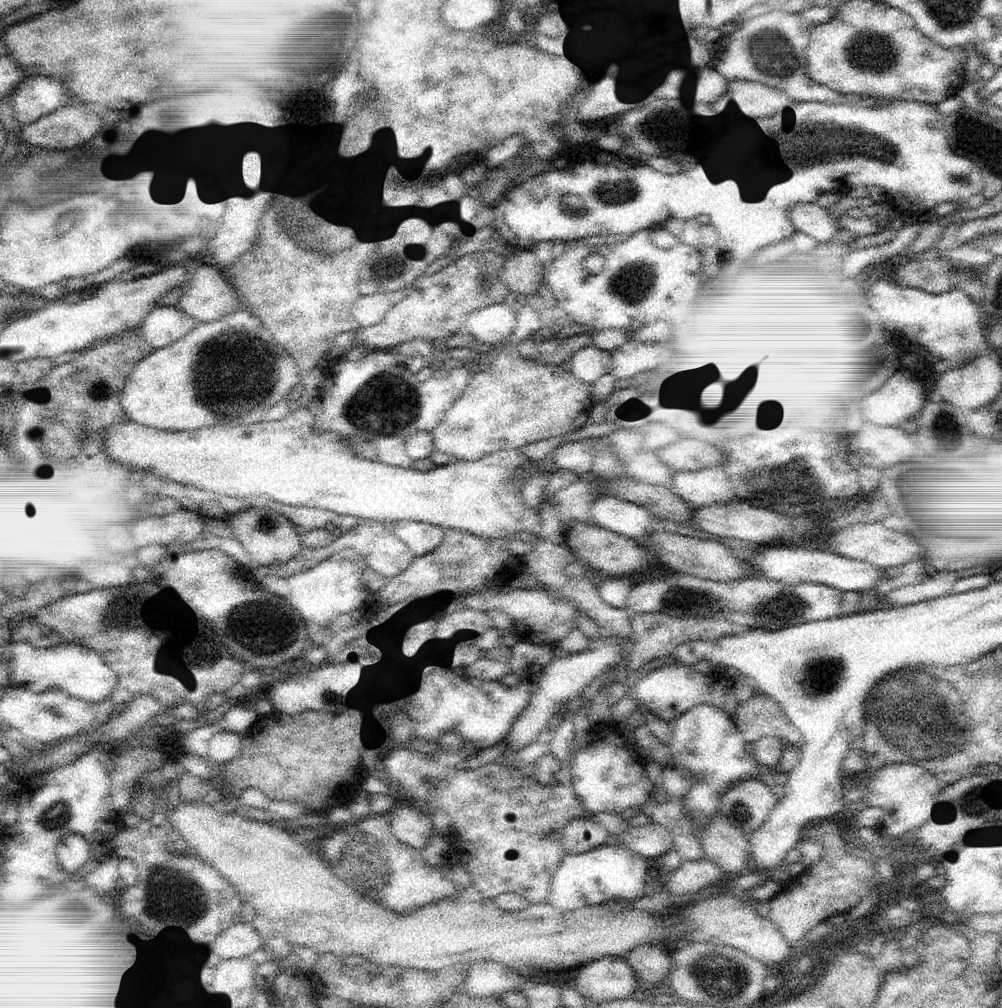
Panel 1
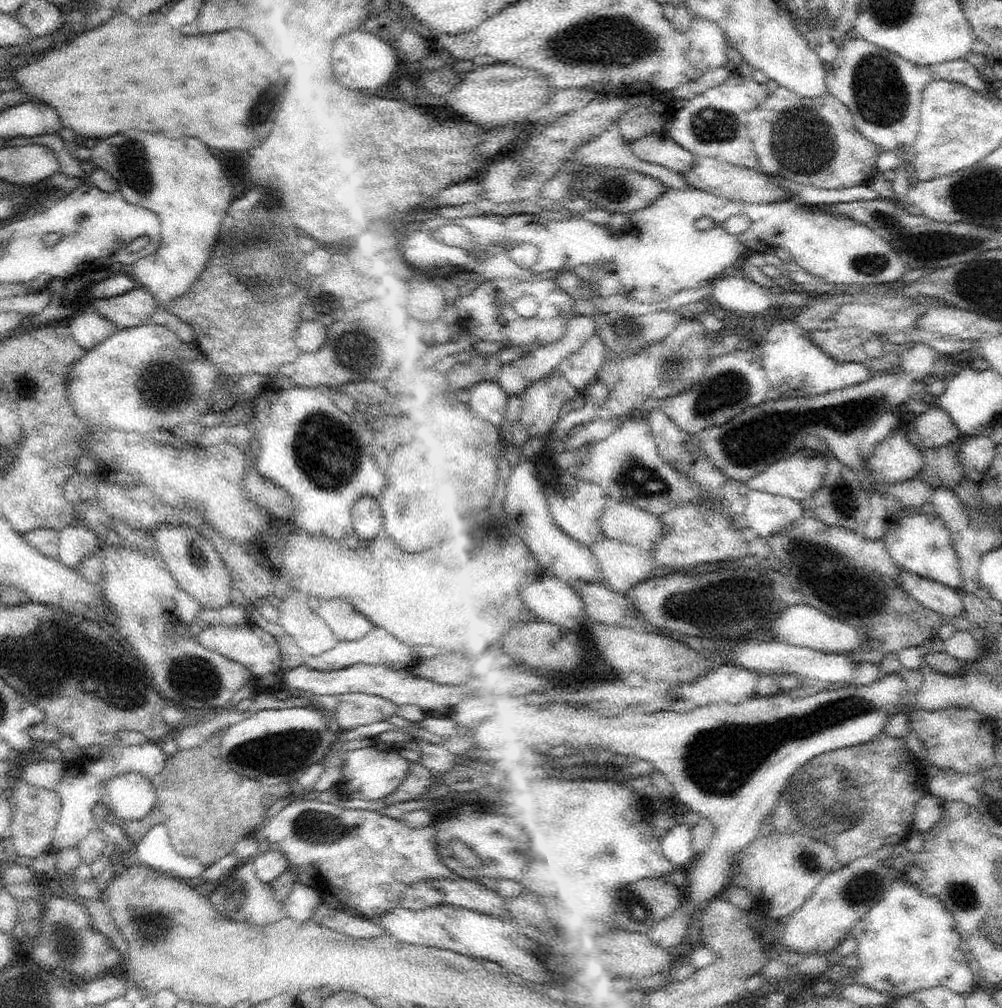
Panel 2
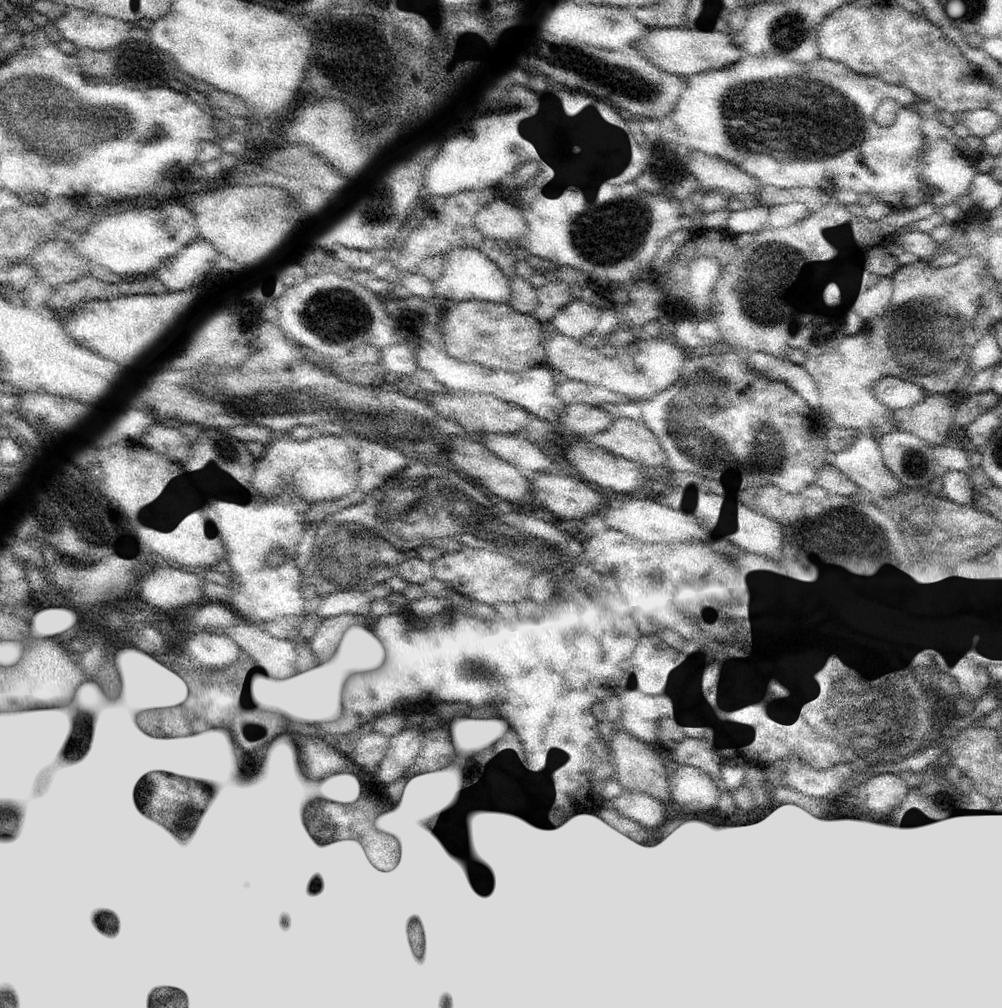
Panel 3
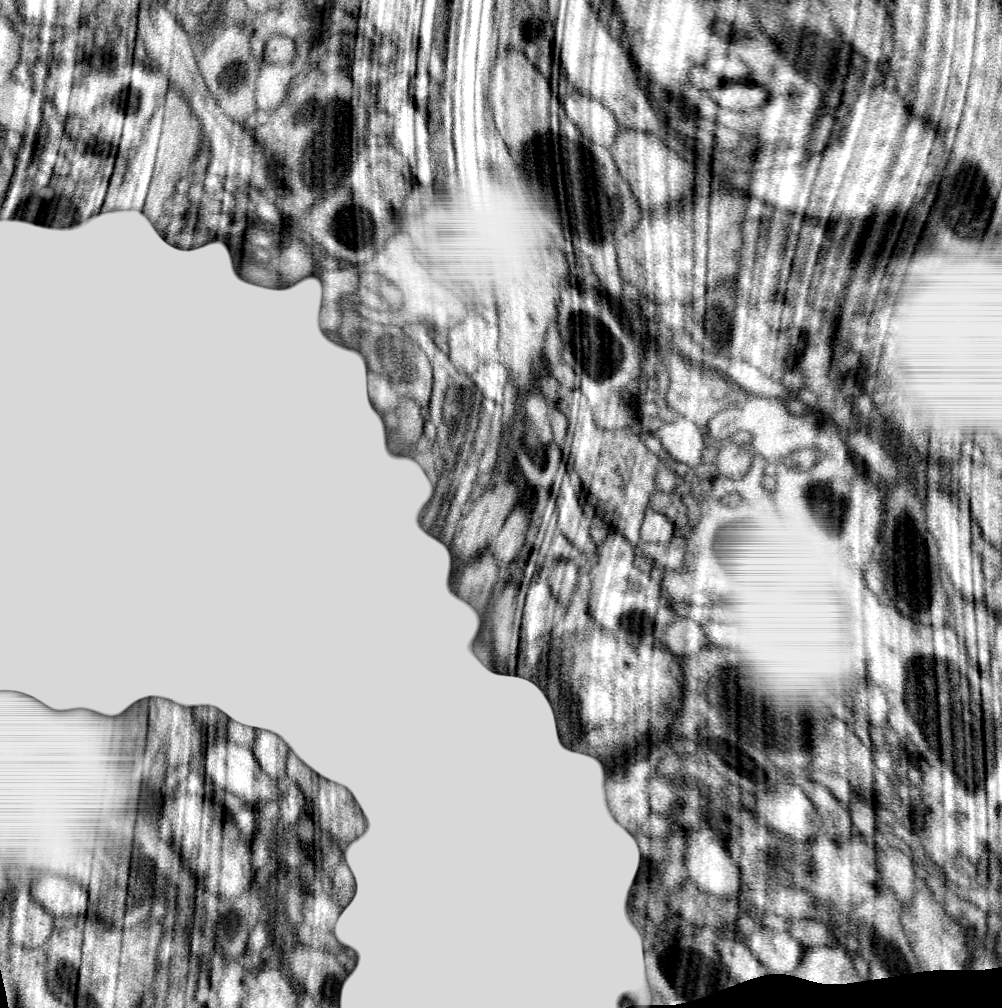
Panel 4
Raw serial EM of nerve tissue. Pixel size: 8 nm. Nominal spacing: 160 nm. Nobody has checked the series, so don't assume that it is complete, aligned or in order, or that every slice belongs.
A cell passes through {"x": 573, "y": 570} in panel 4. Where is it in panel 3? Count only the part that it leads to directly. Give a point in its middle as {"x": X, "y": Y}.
{"x": 583, "y": 420}

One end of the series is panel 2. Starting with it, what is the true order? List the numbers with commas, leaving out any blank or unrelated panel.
2, 1, 4, 3

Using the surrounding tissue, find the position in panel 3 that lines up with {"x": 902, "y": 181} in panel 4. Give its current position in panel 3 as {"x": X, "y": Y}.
{"x": 271, "y": 41}

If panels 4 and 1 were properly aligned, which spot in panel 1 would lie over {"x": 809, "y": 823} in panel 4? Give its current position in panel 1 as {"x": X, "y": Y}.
{"x": 908, "y": 300}

